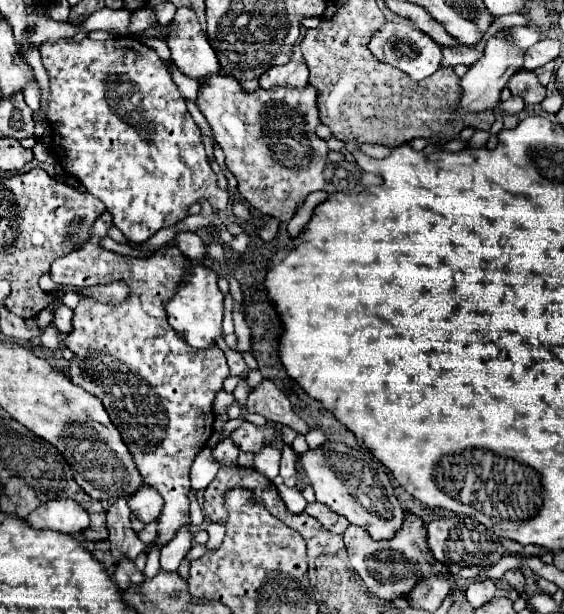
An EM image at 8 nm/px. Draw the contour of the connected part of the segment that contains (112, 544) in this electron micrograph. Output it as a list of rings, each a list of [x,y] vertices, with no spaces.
[[[117,498],[113,506],[107,510],[107,526],[109,526],[109,550],[113,554],[115,564],[121,562],[121,558],[135,560],[145,544],[137,540],[137,532],[131,528],[131,510],[127,506],[127,500]]]

